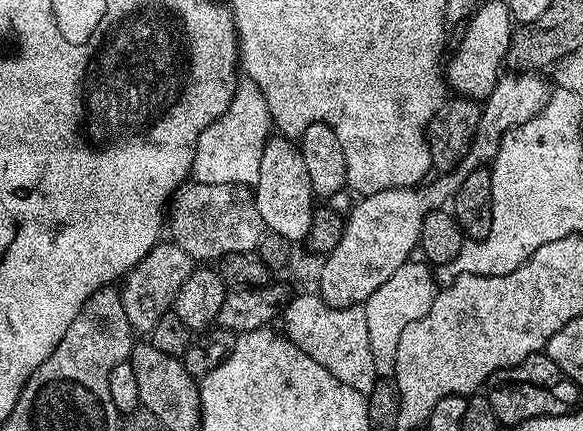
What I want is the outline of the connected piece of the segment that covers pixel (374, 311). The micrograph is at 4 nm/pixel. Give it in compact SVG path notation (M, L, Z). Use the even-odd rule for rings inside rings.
M410 258L399 266L398 271L391 276L363 304L367 316L367 334L370 337L371 354L374 357L378 377L392 377L395 355L398 352L399 337L403 329L415 320L422 319L431 310L439 289L432 272L432 267L423 260Z

